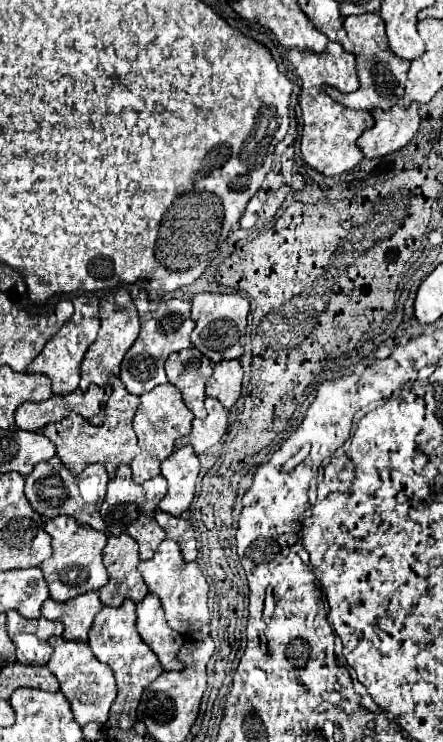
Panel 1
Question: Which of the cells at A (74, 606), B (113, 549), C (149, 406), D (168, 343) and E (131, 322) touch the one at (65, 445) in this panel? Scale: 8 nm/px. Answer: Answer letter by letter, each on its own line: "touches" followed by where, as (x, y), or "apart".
A: apart
B: apart
C: touches (134, 431)
D: touches (127, 388)
E: touches (111, 373)

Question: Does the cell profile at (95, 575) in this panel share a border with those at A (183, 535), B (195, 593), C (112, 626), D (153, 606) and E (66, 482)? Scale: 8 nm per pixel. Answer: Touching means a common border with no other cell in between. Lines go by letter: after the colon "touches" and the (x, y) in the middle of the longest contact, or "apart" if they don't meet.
A: apart
B: apart
C: apart
D: apart
E: touches (77, 521)

